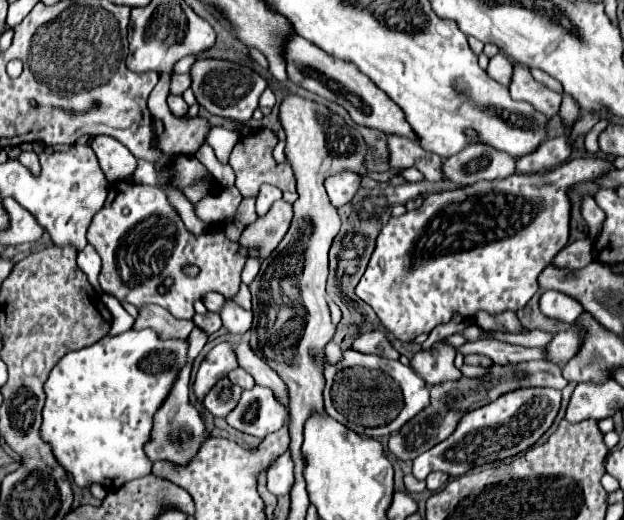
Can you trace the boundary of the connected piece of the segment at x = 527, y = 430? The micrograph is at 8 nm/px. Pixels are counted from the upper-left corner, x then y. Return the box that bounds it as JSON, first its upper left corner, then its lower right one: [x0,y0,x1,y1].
[414,387,560,479]

